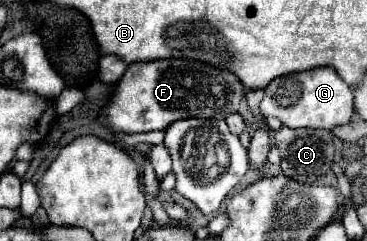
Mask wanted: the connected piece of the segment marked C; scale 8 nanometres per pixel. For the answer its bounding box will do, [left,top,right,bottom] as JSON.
[273,126,335,184]

